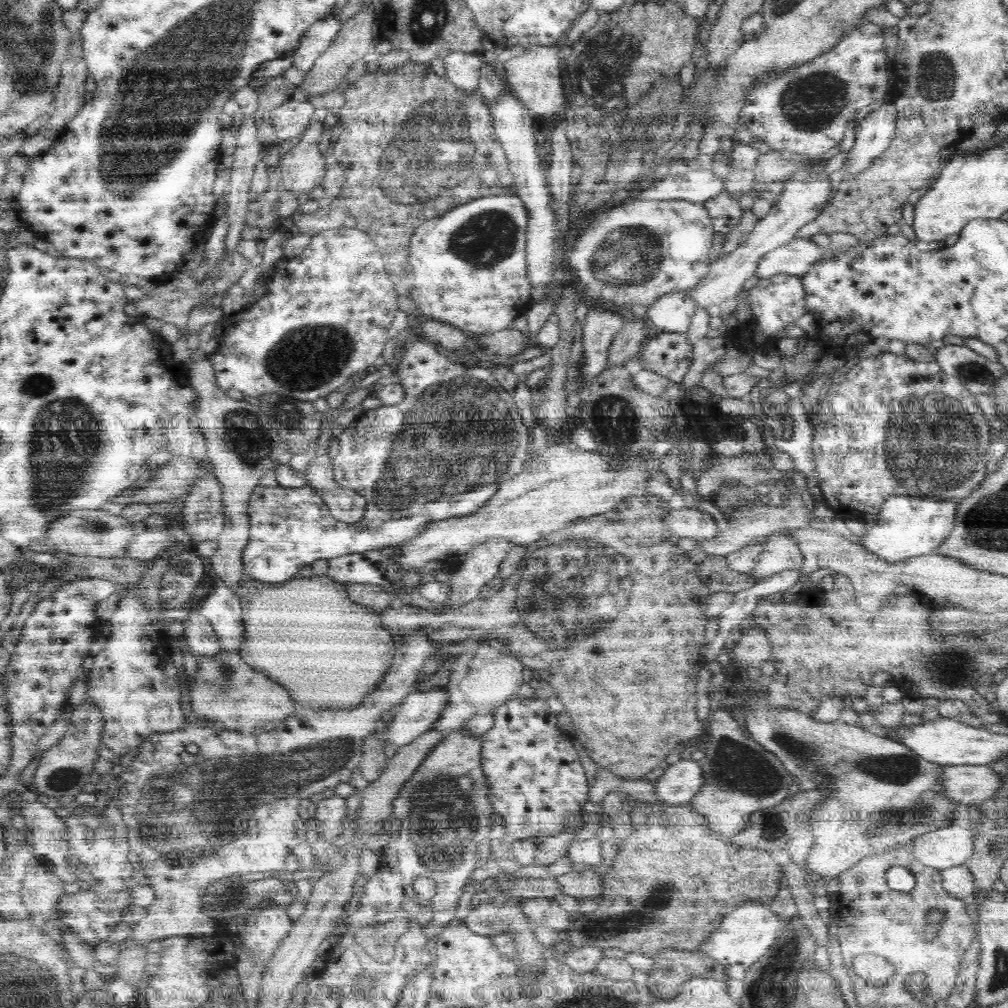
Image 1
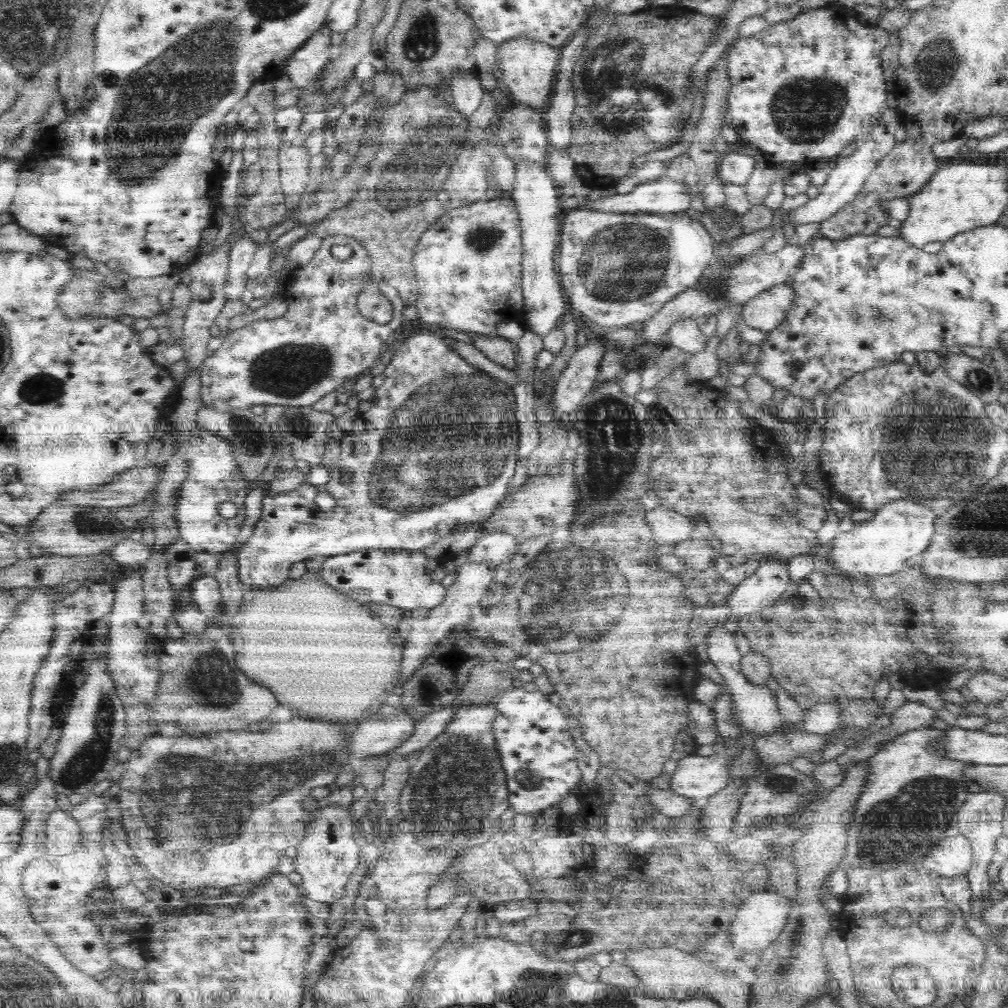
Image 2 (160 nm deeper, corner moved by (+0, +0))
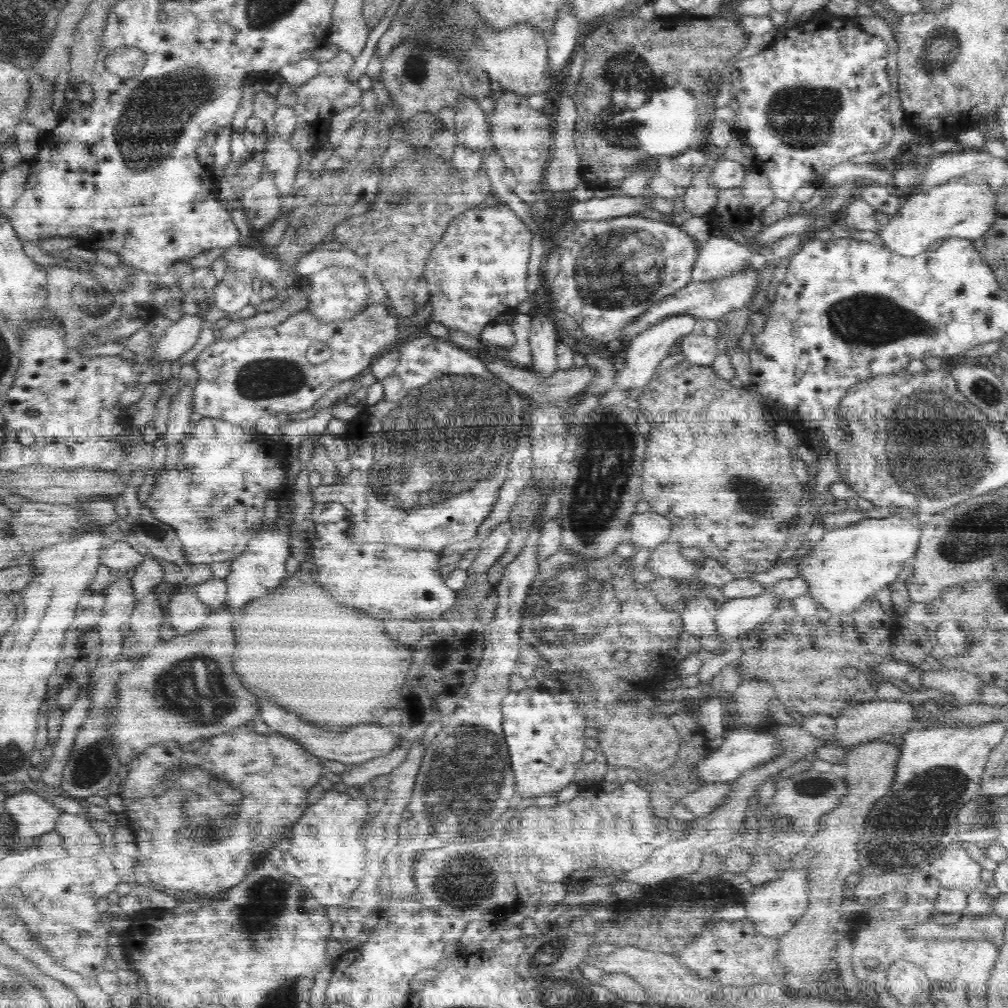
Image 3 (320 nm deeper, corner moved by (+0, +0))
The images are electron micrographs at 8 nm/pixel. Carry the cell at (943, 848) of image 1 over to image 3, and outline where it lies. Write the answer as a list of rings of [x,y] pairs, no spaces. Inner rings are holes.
[[[958,844],[946,847],[941,854],[929,863],[928,871],[940,881],[944,888],[963,890],[969,893],[984,887],[980,872],[983,869]]]

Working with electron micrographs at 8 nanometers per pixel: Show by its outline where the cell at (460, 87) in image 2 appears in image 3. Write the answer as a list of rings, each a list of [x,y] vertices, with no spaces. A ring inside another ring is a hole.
[[[460,98],[455,109],[455,142],[480,154],[488,154],[492,142],[486,113],[476,98]]]

